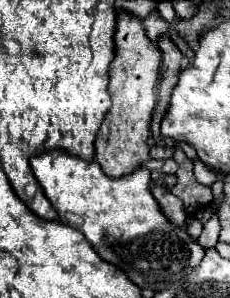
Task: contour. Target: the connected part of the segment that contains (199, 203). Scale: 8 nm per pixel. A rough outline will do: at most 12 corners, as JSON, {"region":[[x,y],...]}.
{"region":[[177,147],[177,181],[169,191],[187,215],[213,203],[211,187],[197,183],[193,163]]}

